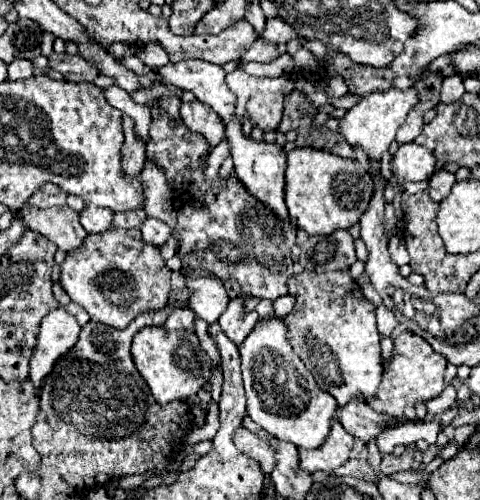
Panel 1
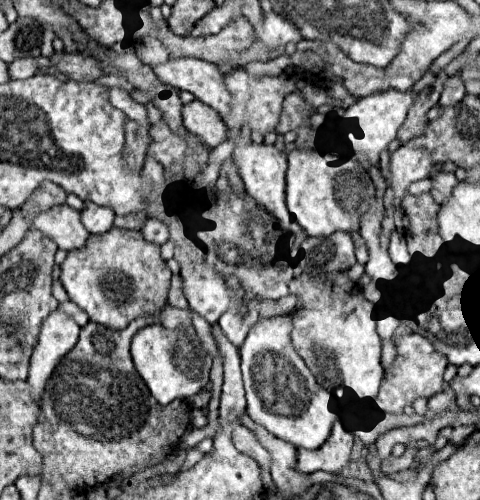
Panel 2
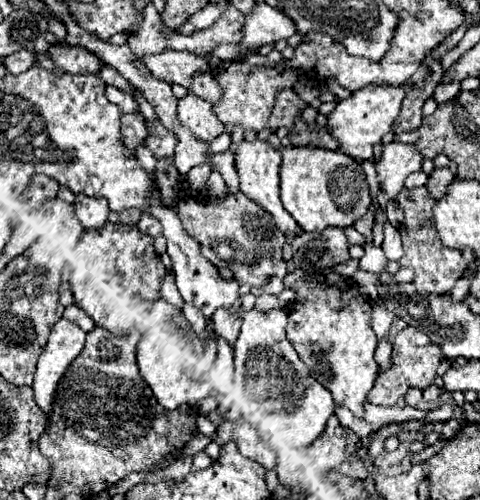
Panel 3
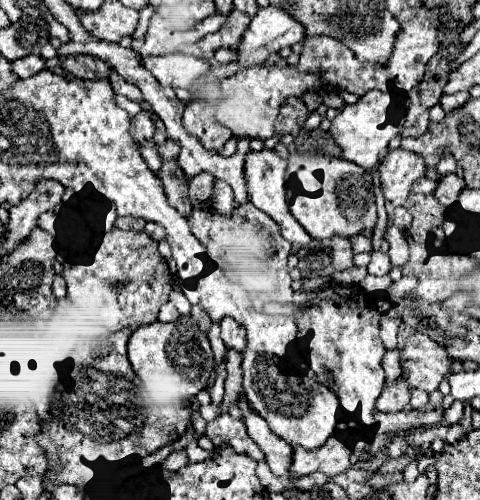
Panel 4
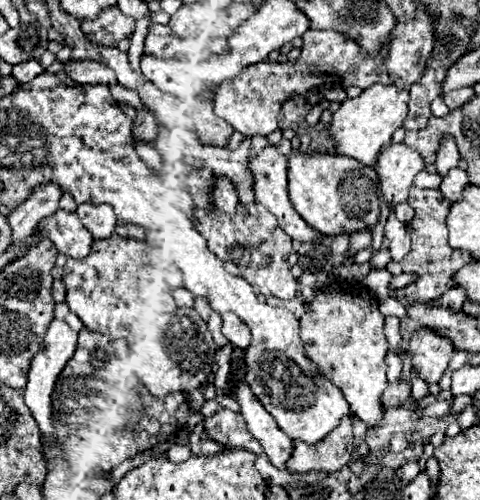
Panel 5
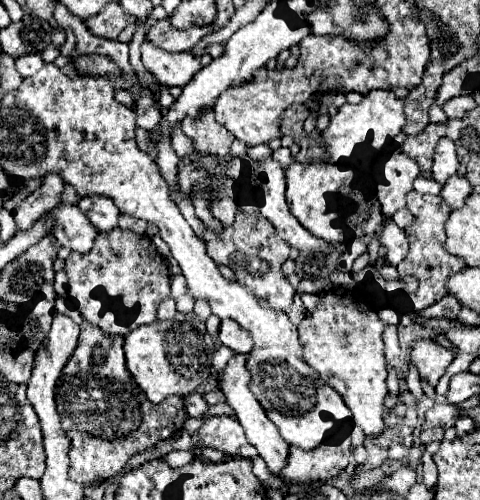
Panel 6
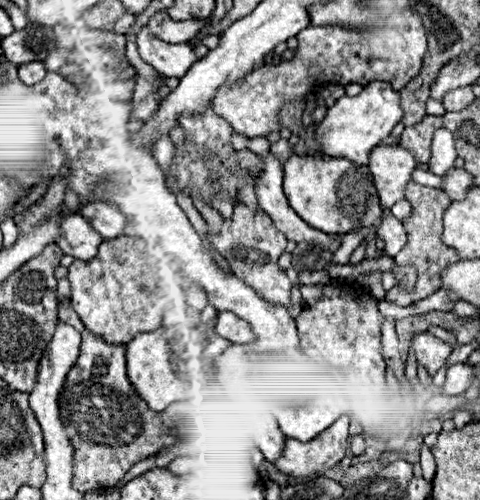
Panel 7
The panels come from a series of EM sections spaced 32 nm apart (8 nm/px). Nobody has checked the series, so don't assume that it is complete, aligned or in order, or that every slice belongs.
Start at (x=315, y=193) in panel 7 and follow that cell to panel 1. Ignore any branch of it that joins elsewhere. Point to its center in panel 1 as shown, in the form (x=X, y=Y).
(x=324, y=193)

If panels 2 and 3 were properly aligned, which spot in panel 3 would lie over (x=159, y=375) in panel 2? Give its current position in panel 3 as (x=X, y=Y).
(x=166, y=380)

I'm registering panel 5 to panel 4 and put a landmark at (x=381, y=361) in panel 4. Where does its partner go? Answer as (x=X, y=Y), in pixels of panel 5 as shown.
(x=383, y=355)

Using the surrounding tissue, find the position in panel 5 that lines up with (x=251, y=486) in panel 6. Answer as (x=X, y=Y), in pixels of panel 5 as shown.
(x=253, y=480)

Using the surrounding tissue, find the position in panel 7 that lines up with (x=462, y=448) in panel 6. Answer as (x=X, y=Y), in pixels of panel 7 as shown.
(x=460, y=440)

